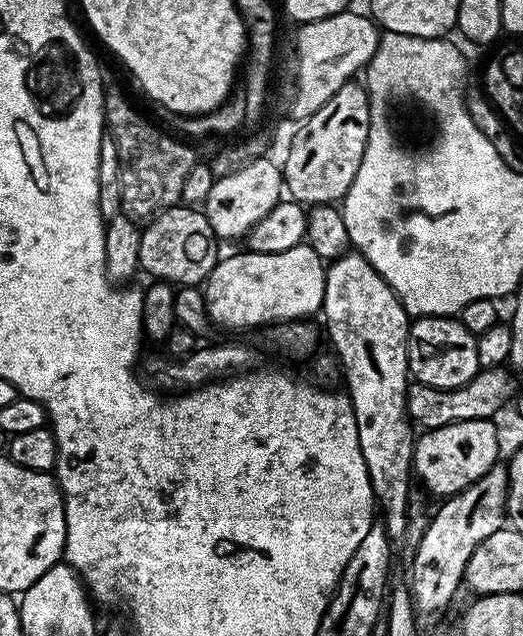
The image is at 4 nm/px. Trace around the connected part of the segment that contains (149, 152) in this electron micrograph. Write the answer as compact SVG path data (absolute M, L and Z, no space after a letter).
M105 72L104 79L104 124L112 141L118 147L120 182L122 183L122 209L133 219L151 219L171 205L181 204L182 187L186 175L194 167L198 154L179 136L171 137L156 125L151 125L120 90L116 77Z

